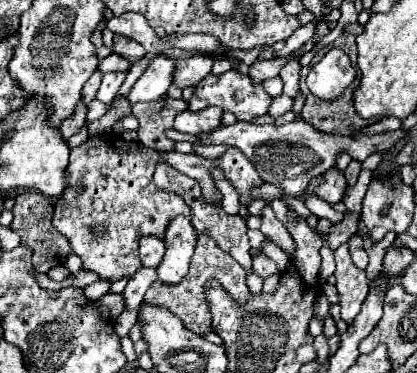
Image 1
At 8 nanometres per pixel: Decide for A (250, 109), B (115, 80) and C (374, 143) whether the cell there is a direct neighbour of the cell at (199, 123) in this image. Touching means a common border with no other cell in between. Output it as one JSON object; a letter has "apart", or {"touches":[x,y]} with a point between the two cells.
{"A":{"touches":[205,107]},"B":"apart","C":{"touches":[210,130]}}

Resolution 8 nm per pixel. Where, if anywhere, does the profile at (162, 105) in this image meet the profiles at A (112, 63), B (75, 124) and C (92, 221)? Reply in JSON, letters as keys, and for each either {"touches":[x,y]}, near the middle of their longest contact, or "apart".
{"A":"apart","B":"apart","C":{"touches":[153,149]}}

